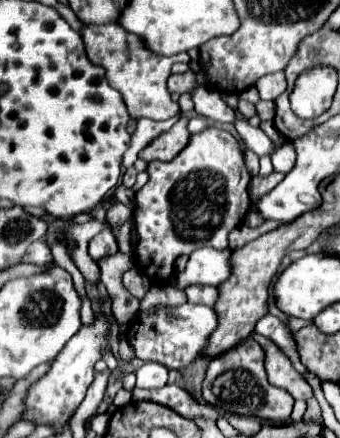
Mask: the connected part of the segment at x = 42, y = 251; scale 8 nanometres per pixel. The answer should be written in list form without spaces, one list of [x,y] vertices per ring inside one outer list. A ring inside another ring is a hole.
[[[37,240],[37,242],[33,242],[29,246],[23,262],[29,262],[29,264],[49,264],[49,262],[53,262],[53,256],[51,256],[49,246],[43,240]]]

